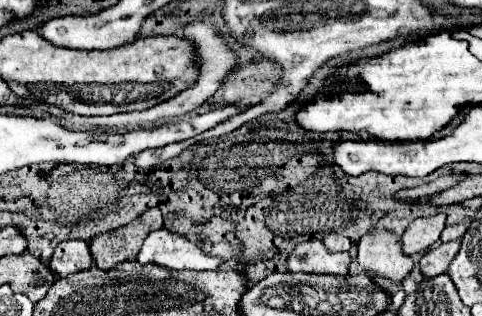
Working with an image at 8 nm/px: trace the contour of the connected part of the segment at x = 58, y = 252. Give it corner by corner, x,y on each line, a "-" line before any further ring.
63,241
55,247
51,267
59,277
85,271
93,265
93,255
85,241

